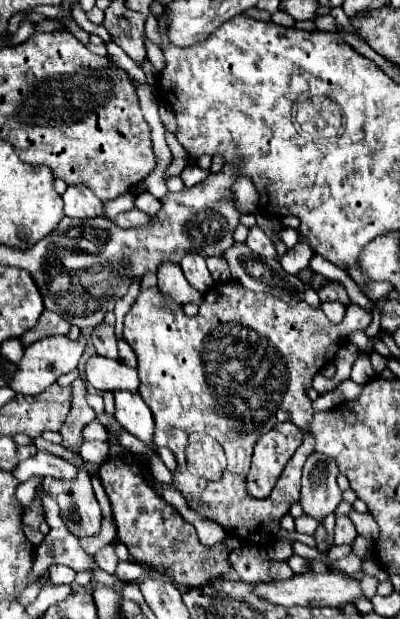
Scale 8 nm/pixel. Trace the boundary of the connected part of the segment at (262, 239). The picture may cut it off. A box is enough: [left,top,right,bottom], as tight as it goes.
[246,226,278,258]

